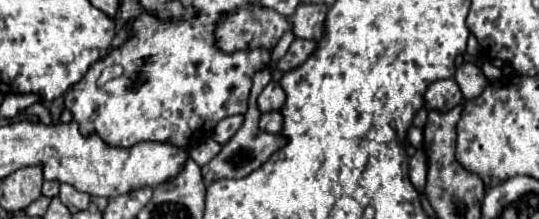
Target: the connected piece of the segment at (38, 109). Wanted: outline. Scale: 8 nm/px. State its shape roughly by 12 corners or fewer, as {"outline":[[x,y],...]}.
{"outline":[[41,103],[29,106],[23,114],[37,115],[44,124],[53,124],[50,112]]}

